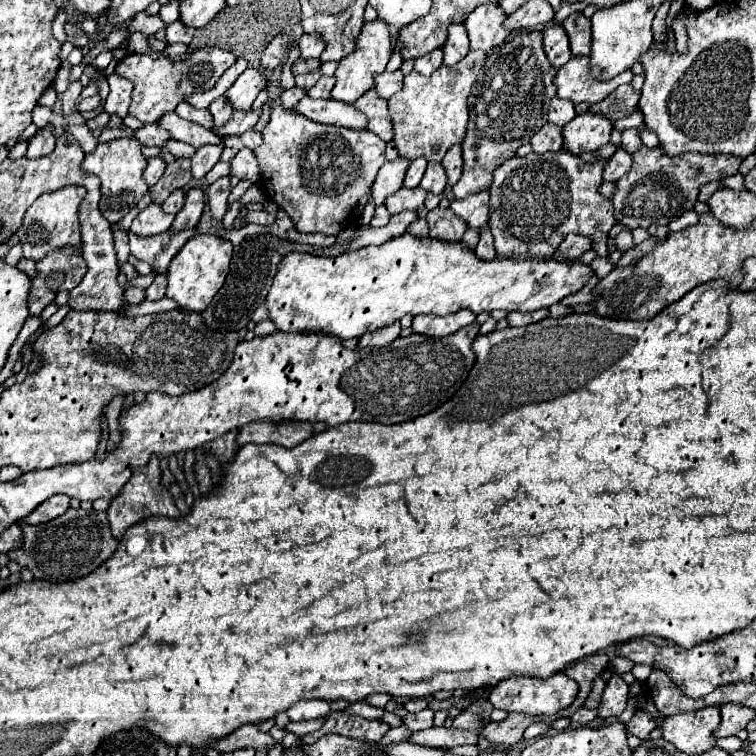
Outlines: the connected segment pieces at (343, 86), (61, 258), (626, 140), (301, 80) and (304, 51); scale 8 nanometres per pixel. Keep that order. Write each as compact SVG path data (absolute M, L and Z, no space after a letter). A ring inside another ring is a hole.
M383 19L367 21L355 39L355 49L345 59L339 61L339 67L335 71L337 83L331 91L331 97L337 101L343 101L343 103L355 103L365 91L373 89L373 77L385 71L385 65L387 65L391 53L393 53L393 47L391 47L387 23Z
M53 251L37 263L37 275L31 277L31 291L27 305L33 315L39 315L59 291L71 291L85 277L85 259L81 255L69 255L69 251ZM35 287L35 297L33 297Z
M626 129L622 131L621 148L628 153L635 153L642 147L642 141L636 129Z
M315 71L315 73L305 73L305 75L297 75L297 77L295 77L295 85L297 85L299 89L303 89L305 93L309 93L309 89L319 81L319 77L321 77L319 71Z
M303 35L299 39L299 57L301 59L311 59L311 57L319 57L323 51L323 39L317 35Z

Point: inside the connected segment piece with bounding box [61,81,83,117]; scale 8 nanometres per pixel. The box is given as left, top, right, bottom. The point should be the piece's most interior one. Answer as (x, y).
(70, 97)

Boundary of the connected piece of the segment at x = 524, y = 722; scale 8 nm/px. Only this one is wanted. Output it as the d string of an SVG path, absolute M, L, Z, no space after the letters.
M509 713L505 721L499 723L487 723L481 729L481 739L495 743L495 745L513 745L523 737L523 731L531 725L541 721L539 717L525 715L525 713Z

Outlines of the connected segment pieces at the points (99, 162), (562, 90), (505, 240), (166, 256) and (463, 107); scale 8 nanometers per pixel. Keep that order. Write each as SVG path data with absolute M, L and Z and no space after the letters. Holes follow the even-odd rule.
M119 137L119 139L107 141L107 143L99 143L93 153L85 155L83 169L89 171L89 173L95 173L101 179L101 201L99 201L99 209L101 209L103 217L109 223L117 223L147 193L149 187L147 187L147 183L143 179L145 165L147 165L147 159L143 157L141 145L139 145L139 141L135 137ZM111 173L113 173L113 179L109 179Z
M571 57L563 67L557 69L557 75L553 79L553 85L557 87L557 97L569 99L573 103L599 103L619 85L631 83L633 79L633 71L627 69L611 81L597 81L589 75L587 65L587 57Z
M557 151L513 157L497 167L489 189L489 229L495 237L497 257L547 259L555 253L567 233L589 237L593 241L593 251L599 257L605 257L609 253L607 235L611 227L617 225L611 199L599 193L605 163L607 159L585 163L571 153Z
M185 229L175 235L169 231L153 237L137 237L129 233L129 247L131 255L135 255L139 261L145 261L153 267L155 273L165 273L171 259L181 251L181 247L195 235L195 229Z
M469 51L463 61L453 67L441 65L431 77L423 77L417 71L405 75L403 89L389 99L389 117L395 131L393 139L403 159L413 161L425 157L439 163L451 145L463 141L469 121L467 97L485 59L487 55L483 51Z

